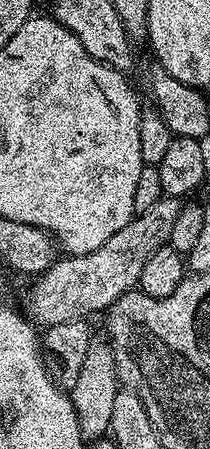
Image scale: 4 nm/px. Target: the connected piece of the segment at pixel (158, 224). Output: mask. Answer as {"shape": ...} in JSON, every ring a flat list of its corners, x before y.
{"shape":[[163,197,151,209,140,212,119,233,113,234,99,249,95,249,86,255,69,255,59,257,42,275,36,276,32,280,33,288,25,295,25,303,29,306,27,315,34,324,42,328,51,325,63,325,63,321,75,321,76,319,88,320,89,315,97,315,106,312,112,303,119,297,126,295,128,291,134,290,140,284,143,265,151,261,151,257,156,251,168,244,171,237,171,229,175,229,175,221,179,217,183,203,177,197]]}

